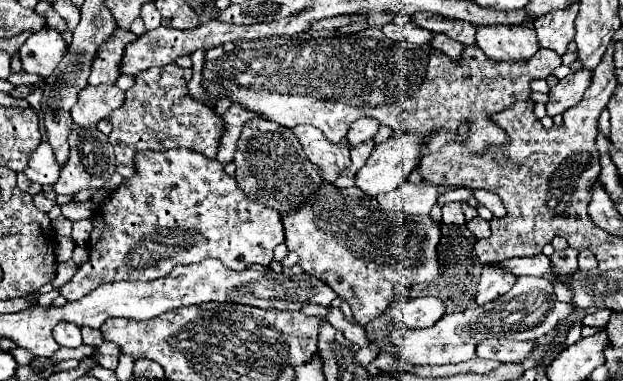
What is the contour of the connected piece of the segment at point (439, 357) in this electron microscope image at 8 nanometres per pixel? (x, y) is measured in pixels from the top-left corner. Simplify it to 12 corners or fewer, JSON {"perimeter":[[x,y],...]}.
{"perimeter":[[545,277],[427,329],[393,329],[409,365],[475,357],[487,337],[539,339],[573,313]]}

